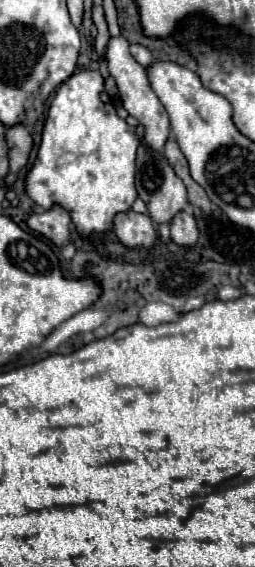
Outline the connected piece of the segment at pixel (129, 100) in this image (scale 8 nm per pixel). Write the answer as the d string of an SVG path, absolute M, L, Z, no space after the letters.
M109 37L109 43L107 43L107 67L109 67L111 77L117 83L123 107L127 109L129 115L133 115L145 127L147 145L151 149L157 149L157 151L163 149L165 141L169 139L169 117L167 117L167 111L163 109L161 101L153 93L153 89L149 85L149 79L147 79L147 71L139 63L135 63L133 55L129 53L129 43L127 43L125 37Z

